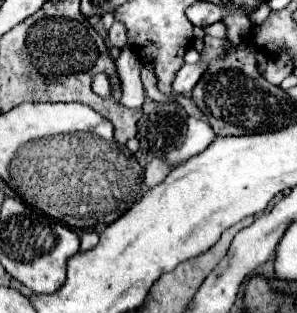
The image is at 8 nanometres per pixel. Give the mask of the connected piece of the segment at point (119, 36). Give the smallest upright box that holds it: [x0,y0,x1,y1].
[108,21,127,48]

